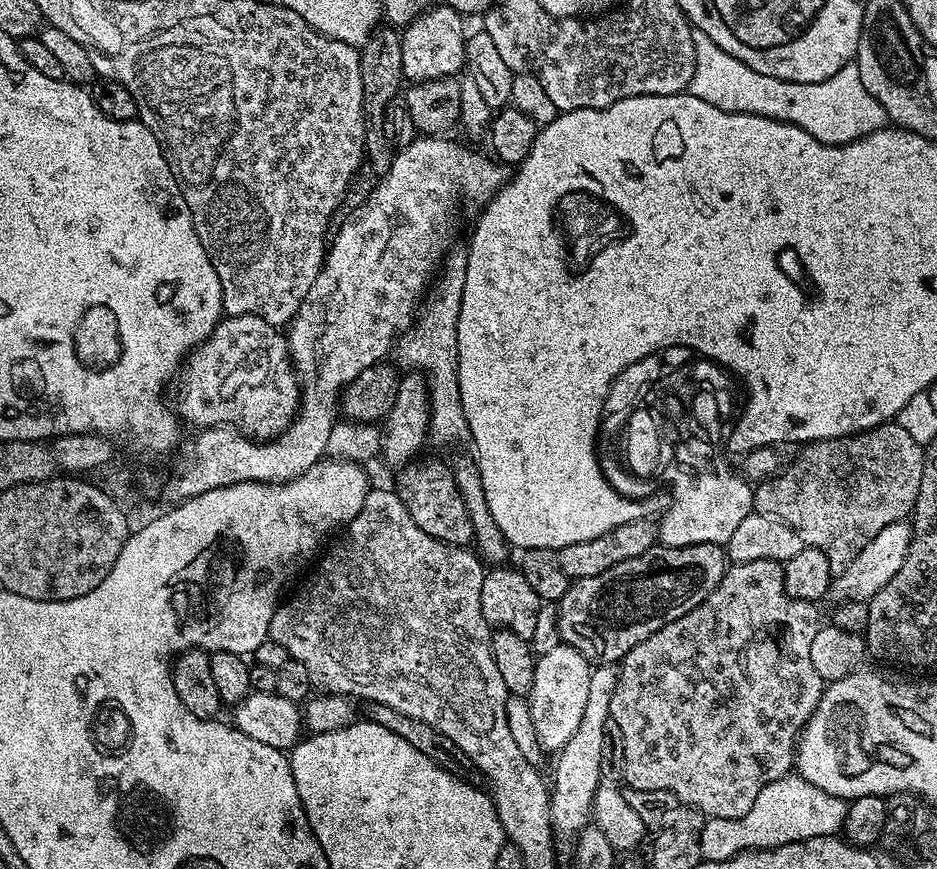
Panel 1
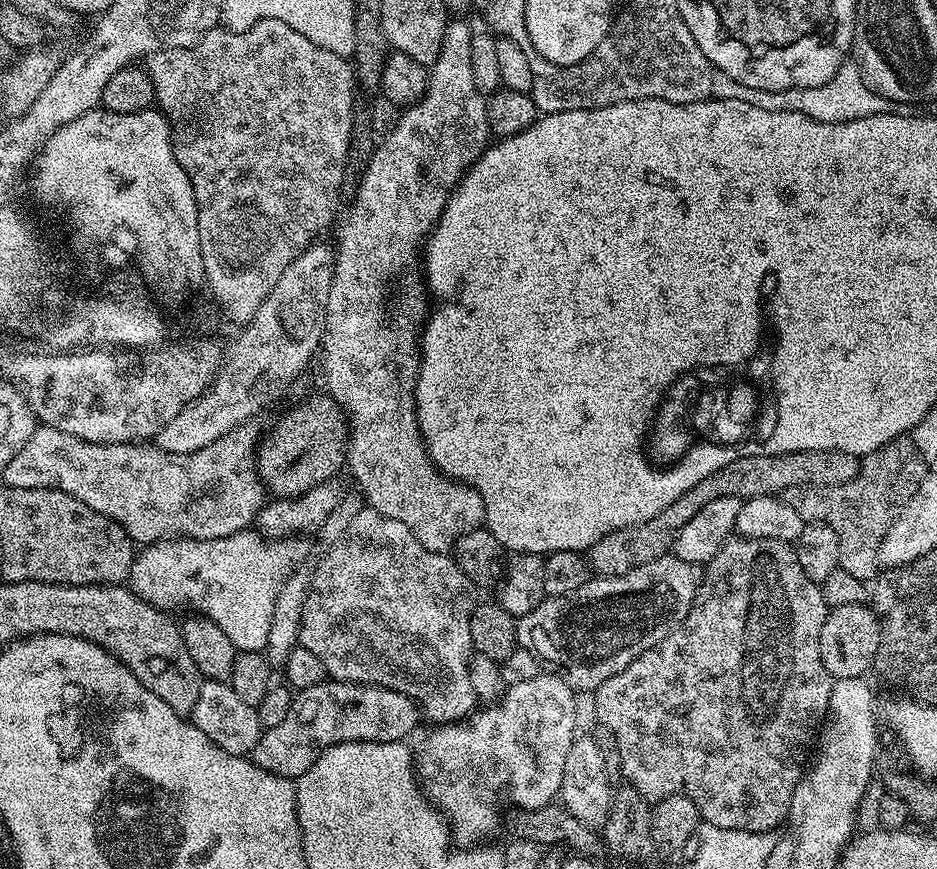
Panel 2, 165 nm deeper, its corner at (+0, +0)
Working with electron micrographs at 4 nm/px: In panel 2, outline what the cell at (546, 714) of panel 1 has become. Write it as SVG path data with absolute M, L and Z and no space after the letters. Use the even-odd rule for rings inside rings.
M541 674L530 682L511 685L500 699L473 711L472 715L454 724L433 727L432 733L415 753L416 774L422 791L448 821L453 841L460 846L476 846L500 824L500 807L513 804L516 810L541 808L559 797L566 758L572 741L577 739L577 697L558 674Z

